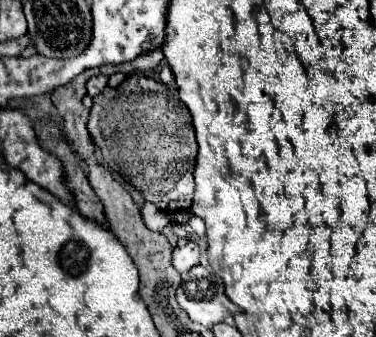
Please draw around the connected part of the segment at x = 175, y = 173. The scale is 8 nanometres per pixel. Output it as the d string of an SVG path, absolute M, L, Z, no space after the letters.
M130 73L116 89L106 87L94 97L88 131L108 167L136 187L146 201L170 215L190 209L198 147L190 111L176 91L144 73Z

